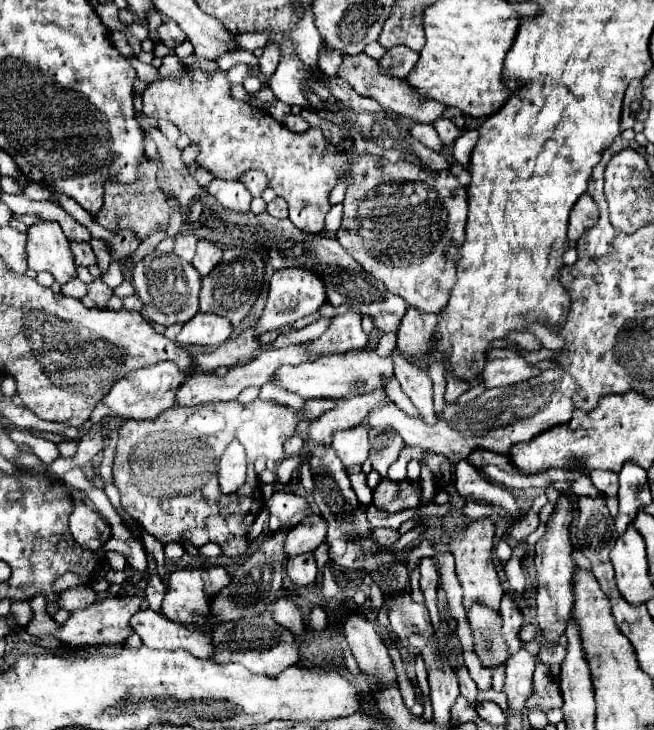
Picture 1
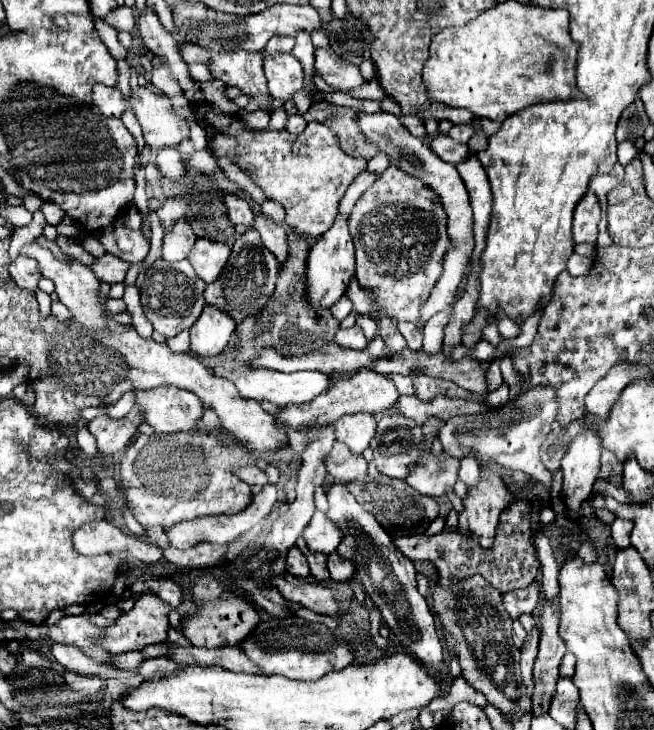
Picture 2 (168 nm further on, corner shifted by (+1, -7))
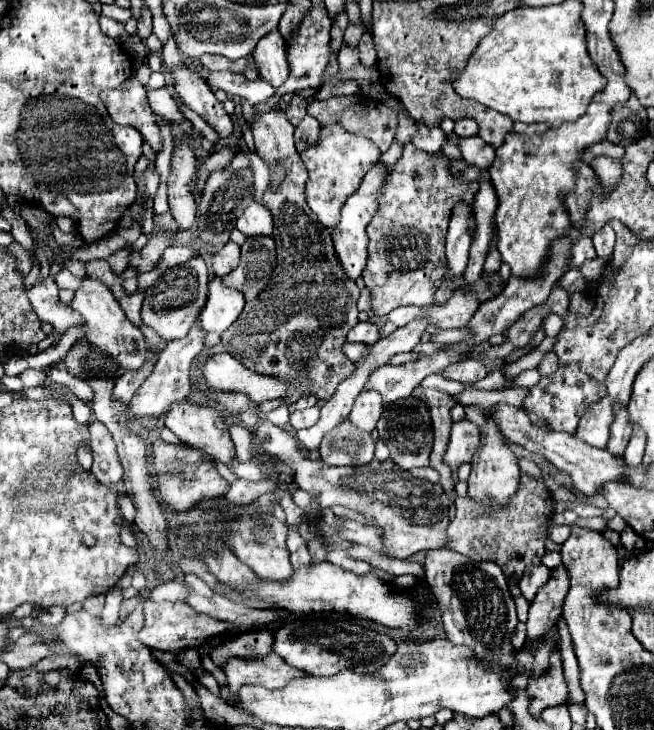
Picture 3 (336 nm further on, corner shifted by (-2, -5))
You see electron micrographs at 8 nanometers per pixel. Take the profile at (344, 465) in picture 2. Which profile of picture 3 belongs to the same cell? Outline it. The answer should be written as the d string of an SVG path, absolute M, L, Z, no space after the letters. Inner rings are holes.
M341 422L327 438L321 442L321 460L329 466L363 466L373 460L375 444L371 434L363 434L363 430L355 430L351 422Z

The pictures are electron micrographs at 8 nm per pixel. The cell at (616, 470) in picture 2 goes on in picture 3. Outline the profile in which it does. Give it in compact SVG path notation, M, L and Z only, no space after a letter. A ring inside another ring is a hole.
M619 410L619 414L615 414L615 422L611 426L611 440L607 444L607 450L611 454L623 454L627 444L629 444L629 436L631 436L631 424L627 422L627 410Z

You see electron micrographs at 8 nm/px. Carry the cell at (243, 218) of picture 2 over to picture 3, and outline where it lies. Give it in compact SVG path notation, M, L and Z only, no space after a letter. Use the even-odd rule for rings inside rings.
M251 202L247 210L237 220L237 230L241 230L245 236L267 236L273 232L273 218L271 212L257 202Z

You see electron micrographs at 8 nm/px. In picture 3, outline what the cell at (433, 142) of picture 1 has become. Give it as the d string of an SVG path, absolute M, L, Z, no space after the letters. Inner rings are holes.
M479 136L473 138L461 138L459 140L459 150L461 156L467 164L473 164L477 168L489 168L493 158L495 158L495 148L487 146Z

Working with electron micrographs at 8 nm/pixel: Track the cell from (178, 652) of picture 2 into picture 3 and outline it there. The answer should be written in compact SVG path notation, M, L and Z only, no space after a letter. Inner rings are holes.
M271 652L267 656L261 656L261 658L235 658L235 656L231 656L221 666L221 670L225 672L227 684L232 691L232 697L228 700L229 704L233 703L239 686L243 682L261 684L261 686L273 690L273 688L285 686L295 676L303 676L301 670L287 666L287 662L283 662L283 658L279 658L277 654L271 654Z

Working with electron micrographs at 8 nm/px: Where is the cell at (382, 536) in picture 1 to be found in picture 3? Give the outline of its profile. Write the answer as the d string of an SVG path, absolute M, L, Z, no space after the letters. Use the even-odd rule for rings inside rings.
M521 474L519 494L515 494L515 498L511 498L511 506L499 514L483 514L483 510L479 510L479 506L475 506L475 502L471 502L467 496L457 498L455 506L457 514L447 526L449 550L455 550L475 562L495 562L503 574L513 580L519 580L527 566L541 564L541 558L545 554L547 528L551 522L549 518L553 516L551 494L549 490L545 492L545 484L539 484L533 478Z

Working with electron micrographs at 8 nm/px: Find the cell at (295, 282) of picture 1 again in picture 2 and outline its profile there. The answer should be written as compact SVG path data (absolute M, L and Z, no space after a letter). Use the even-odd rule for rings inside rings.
M336 216L332 228L314 242L310 256L308 256L308 286L310 286L310 302L316 308L330 308L336 300L344 296L348 290L348 280L354 276L356 258L354 258L354 244L348 232L348 216Z

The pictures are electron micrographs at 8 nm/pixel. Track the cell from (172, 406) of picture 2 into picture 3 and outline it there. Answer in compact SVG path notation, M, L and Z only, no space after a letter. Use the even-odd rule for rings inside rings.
M183 400L183 402L175 404L163 418L165 418L165 426L167 426L183 444L205 450L213 460L223 462L223 464L229 464L231 458L235 456L235 448L233 448L233 442L231 442L231 438L229 438L227 424L223 422L219 410L215 410L215 408L211 408L211 406L199 406L199 404L193 404L193 402L189 402L189 400Z

